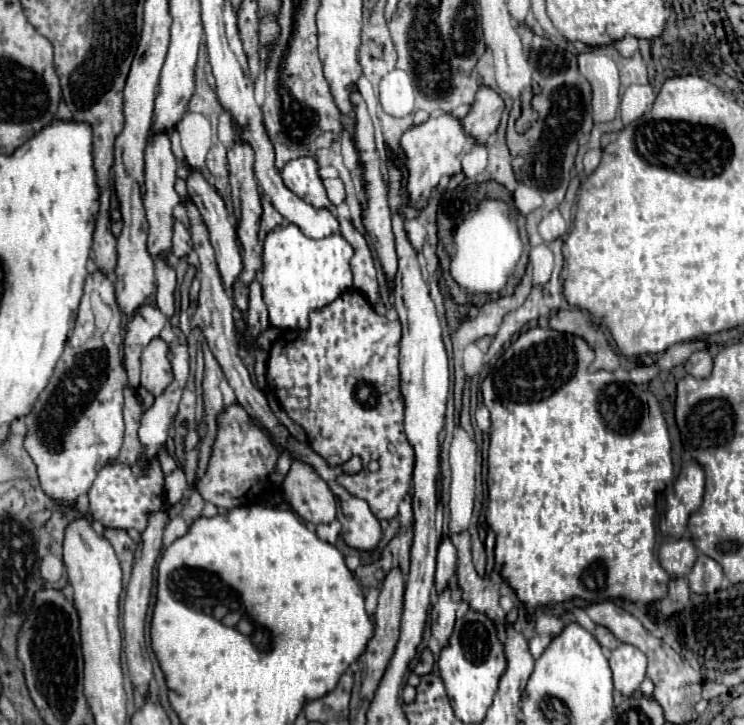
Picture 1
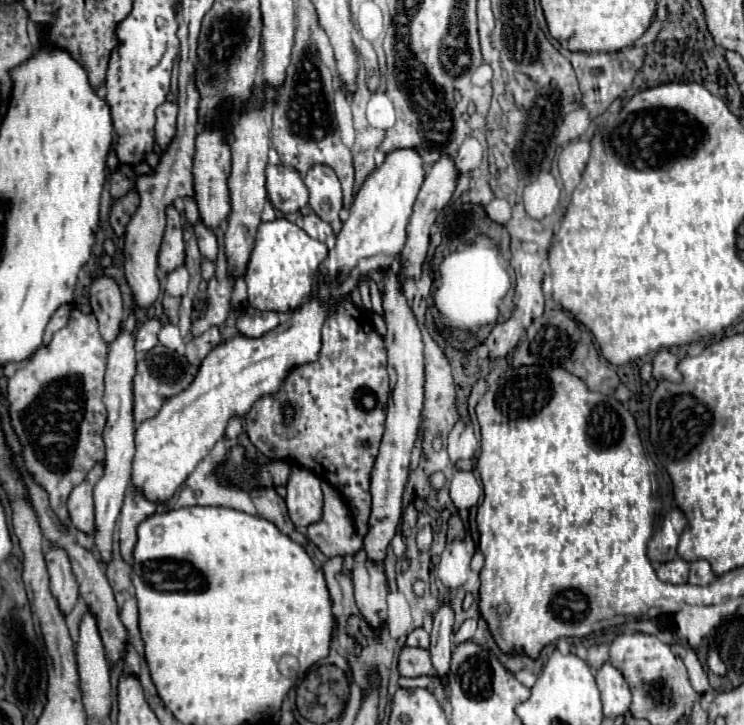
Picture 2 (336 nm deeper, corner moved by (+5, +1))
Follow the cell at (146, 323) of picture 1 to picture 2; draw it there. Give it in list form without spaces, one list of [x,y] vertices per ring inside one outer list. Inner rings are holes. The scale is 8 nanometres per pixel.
[[[156,318],[146,320],[138,332],[136,332],[136,352],[148,352],[158,344],[158,332],[160,332],[160,322]]]

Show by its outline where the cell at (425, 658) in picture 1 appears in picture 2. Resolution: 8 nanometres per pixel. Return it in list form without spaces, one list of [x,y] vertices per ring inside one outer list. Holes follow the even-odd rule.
[[[416,628],[414,632],[408,634],[406,646],[418,646],[418,648],[428,648],[430,640],[428,640],[428,632],[424,632],[424,628]]]

